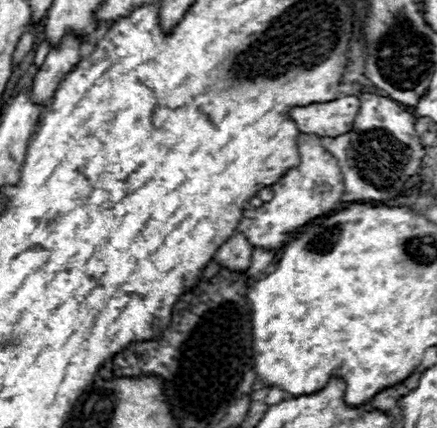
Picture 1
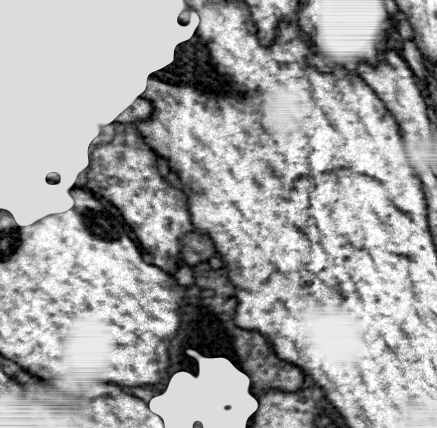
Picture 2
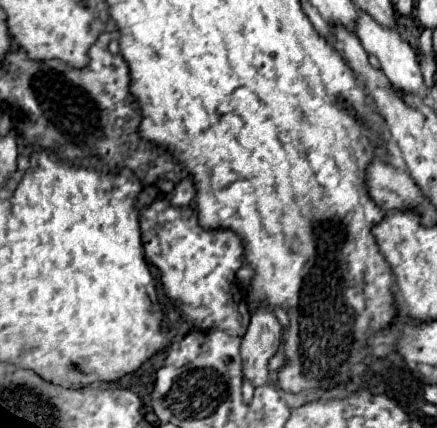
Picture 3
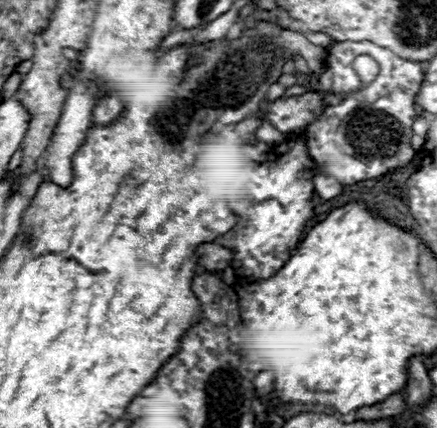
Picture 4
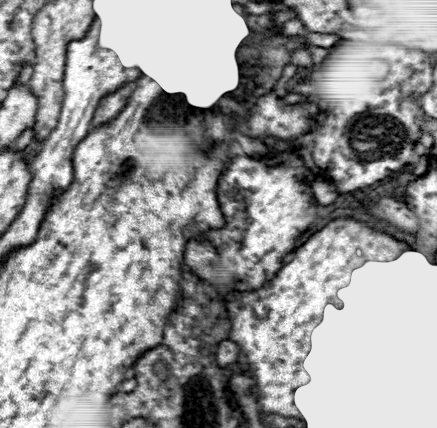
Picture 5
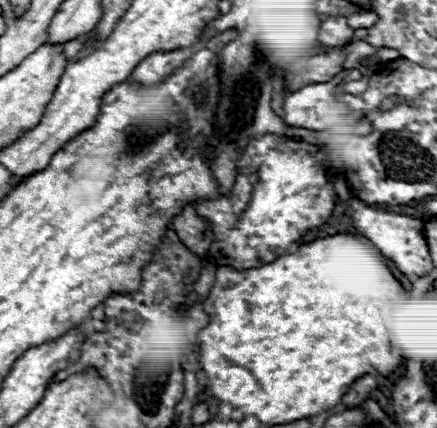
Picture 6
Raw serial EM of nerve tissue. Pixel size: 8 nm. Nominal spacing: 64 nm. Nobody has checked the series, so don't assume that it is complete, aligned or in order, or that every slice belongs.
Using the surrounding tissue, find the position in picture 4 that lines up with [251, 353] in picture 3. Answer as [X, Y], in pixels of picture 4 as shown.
[313, 111]

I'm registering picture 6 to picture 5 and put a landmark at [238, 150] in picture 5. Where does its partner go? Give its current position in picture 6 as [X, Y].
[271, 131]

